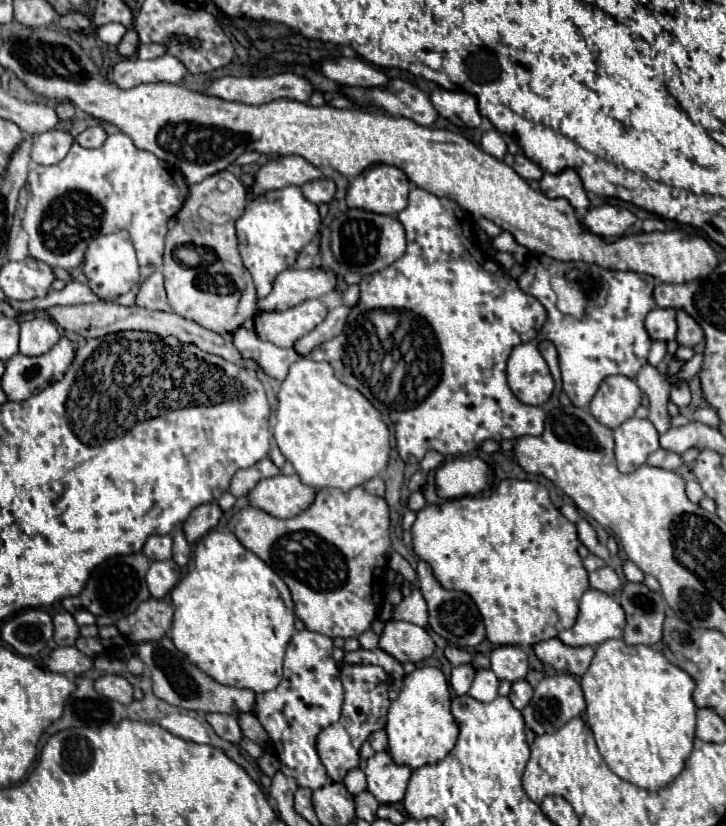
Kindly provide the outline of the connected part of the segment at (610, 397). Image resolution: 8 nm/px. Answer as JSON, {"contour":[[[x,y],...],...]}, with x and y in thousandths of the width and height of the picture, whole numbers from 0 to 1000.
{"contour":[[[847,454],[828,464],[811,495],[825,512],[847,519],[858,510],[869,507],[880,490],[883,473],[877,464],[861,454]]]}

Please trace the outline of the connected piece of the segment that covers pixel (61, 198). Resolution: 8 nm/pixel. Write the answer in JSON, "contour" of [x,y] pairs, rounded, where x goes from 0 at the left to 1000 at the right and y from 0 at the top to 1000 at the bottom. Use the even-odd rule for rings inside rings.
{"contour":[[[172,161],[150,163],[142,178],[117,180],[101,173],[92,190],[76,200],[51,200],[37,217],[40,246],[34,251],[32,277],[40,285],[40,306],[51,316],[62,316],[70,323],[103,326],[117,316],[117,304],[123,292],[134,285],[153,285],[161,280],[175,280],[183,289],[191,321],[222,323],[225,318],[225,294],[230,285],[230,268],[244,260],[258,241],[258,222],[238,200],[227,200],[211,185],[194,183],[183,176],[180,166]]]}

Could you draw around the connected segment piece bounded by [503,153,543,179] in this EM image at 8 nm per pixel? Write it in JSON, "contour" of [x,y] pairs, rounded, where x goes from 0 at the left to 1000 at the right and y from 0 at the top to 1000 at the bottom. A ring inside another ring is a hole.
{"contour":[[[720,185],[698,188],[693,195],[701,197],[704,205],[707,205],[712,212],[718,212],[720,217],[745,217],[745,212],[748,212],[745,202],[740,202],[734,195],[729,195]]]}

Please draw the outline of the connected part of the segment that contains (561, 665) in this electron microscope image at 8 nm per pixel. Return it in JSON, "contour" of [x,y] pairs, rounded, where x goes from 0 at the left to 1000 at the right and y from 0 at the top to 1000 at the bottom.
{"contour":[[[756,774],[756,776],[740,778],[737,791],[751,805],[759,805],[764,812],[778,812],[778,815],[800,820],[809,812],[811,803],[820,793],[820,786],[781,783],[770,774]]]}

